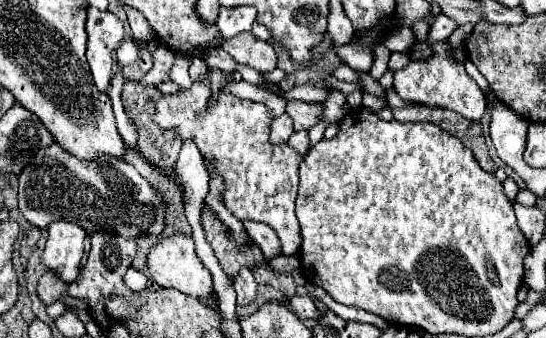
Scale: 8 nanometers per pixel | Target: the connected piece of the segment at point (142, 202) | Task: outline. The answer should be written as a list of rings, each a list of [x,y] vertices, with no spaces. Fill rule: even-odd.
[[[57,143],[40,149],[23,169],[19,177],[19,211],[39,229],[47,229],[53,221],[71,221],[87,233],[103,231],[127,239],[141,235],[157,237],[165,229],[163,197],[133,165],[113,157],[81,161]]]

